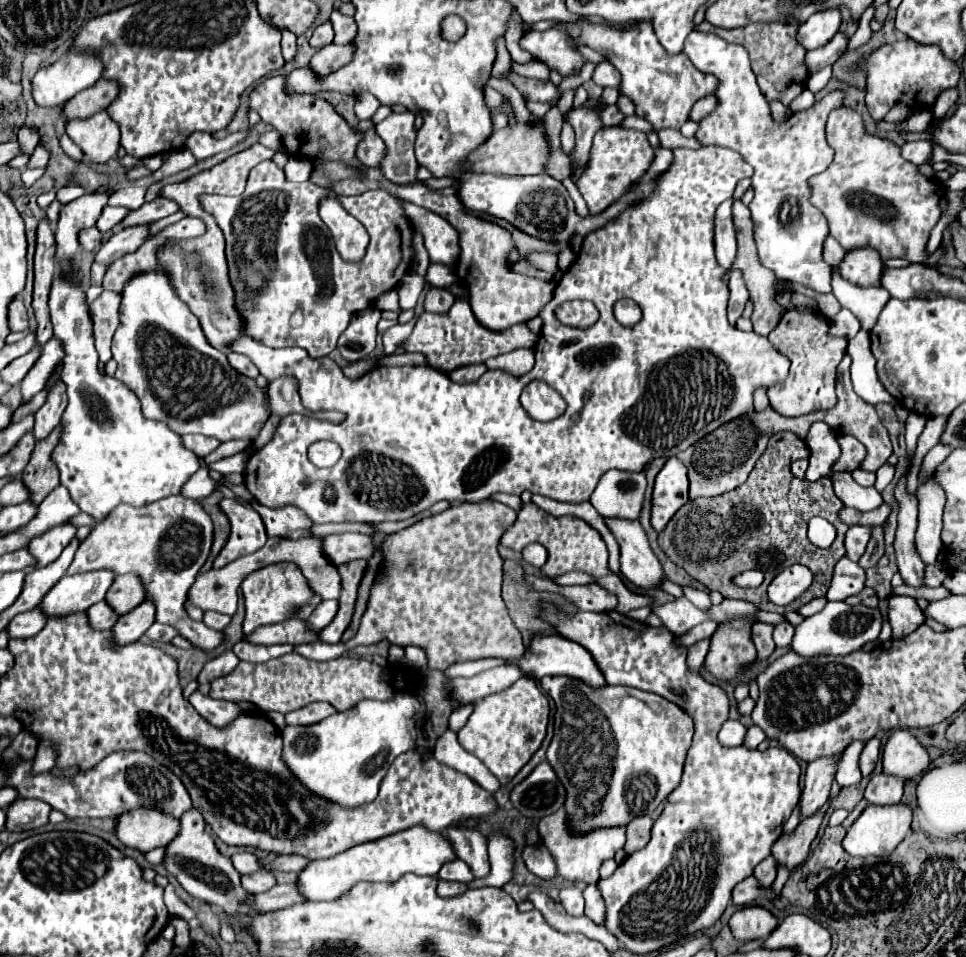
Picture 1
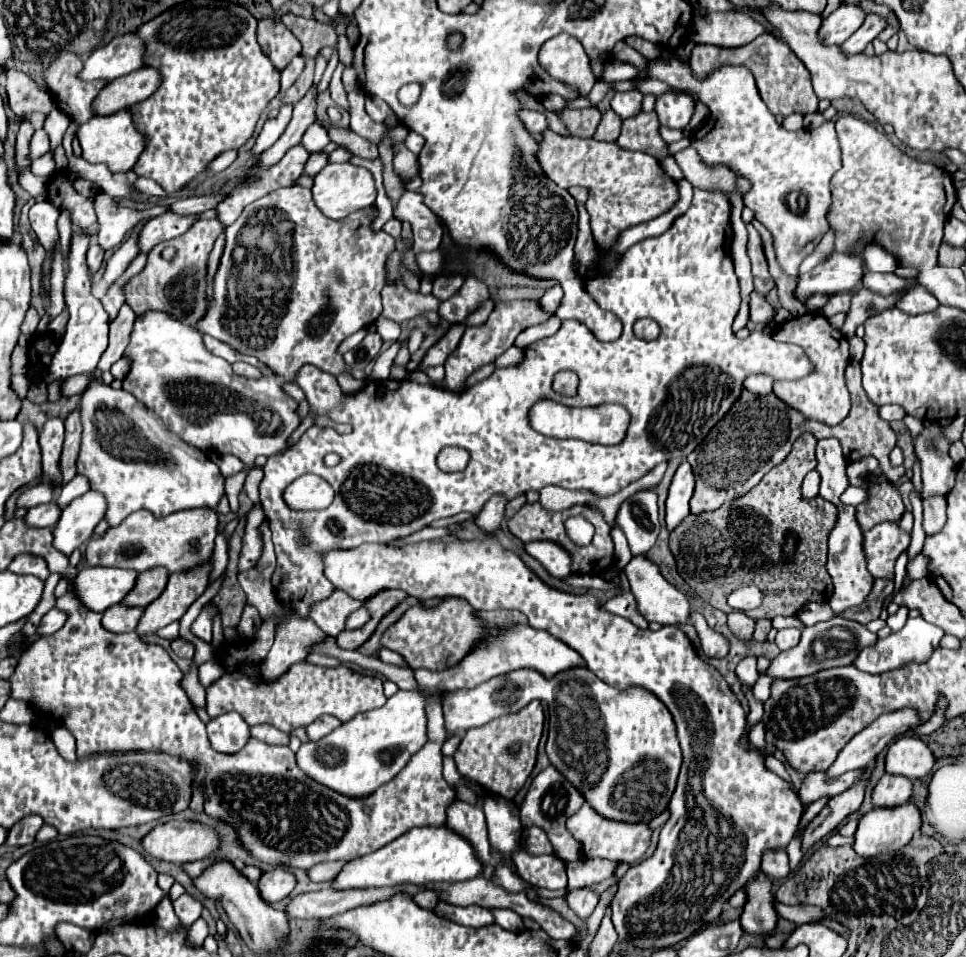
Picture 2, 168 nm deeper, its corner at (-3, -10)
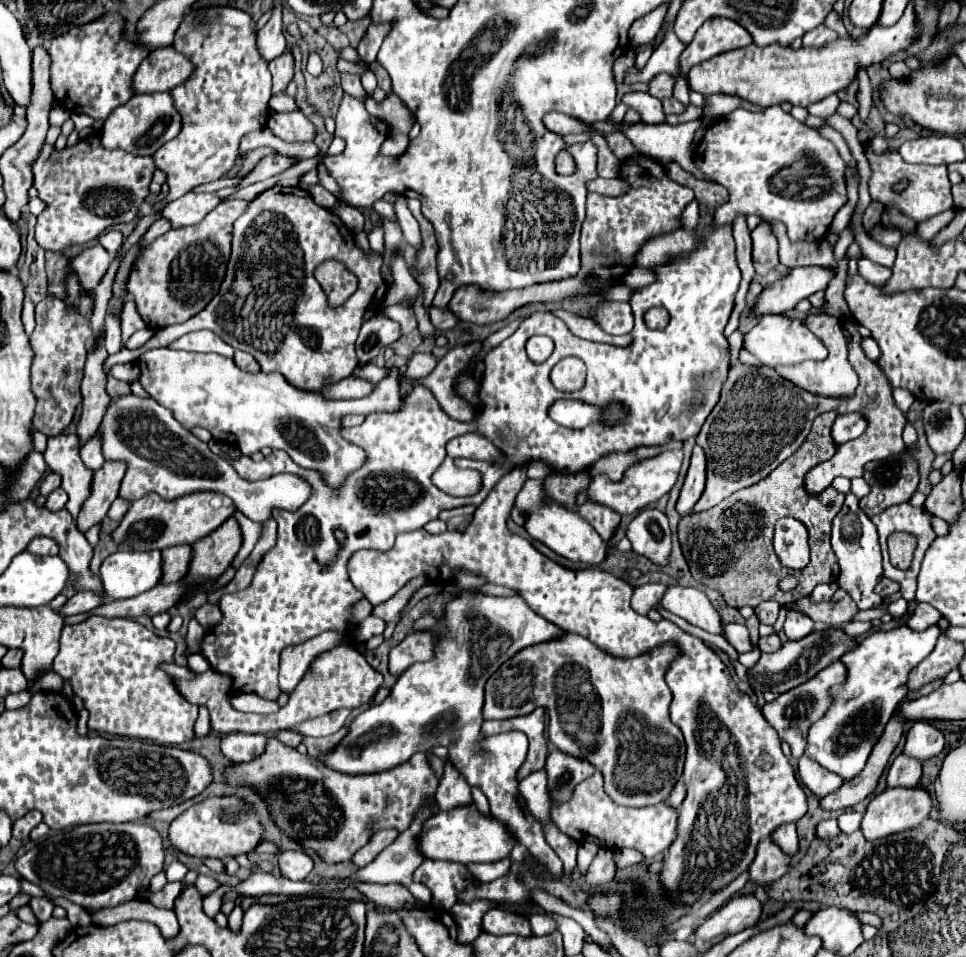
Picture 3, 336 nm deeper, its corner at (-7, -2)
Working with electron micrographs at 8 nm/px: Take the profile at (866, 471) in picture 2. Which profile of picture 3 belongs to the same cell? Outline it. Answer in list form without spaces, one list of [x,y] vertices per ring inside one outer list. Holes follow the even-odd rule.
[[[905,449],[883,461],[867,463],[863,479],[871,485],[871,493],[859,501],[859,507],[867,517],[873,517],[891,505],[911,499],[919,485],[919,463]]]

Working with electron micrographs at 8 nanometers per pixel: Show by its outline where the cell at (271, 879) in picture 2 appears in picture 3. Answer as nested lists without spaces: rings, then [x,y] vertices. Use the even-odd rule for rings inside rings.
[[[285,851],[279,855],[279,869],[291,881],[303,881],[313,871],[313,859],[303,851]]]

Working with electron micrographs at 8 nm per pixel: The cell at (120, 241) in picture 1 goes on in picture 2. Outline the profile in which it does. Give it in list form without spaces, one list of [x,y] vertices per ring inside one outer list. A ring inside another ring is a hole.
[[[163,213],[163,215],[147,221],[145,227],[141,229],[139,237],[137,237],[139,251],[149,253],[157,243],[183,235],[195,223],[195,219],[197,219],[195,215],[181,217],[181,215],[175,215],[175,213]]]

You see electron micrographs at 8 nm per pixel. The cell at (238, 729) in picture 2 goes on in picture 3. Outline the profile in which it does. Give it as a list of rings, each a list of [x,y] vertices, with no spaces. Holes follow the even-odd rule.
[[[231,733],[221,741],[221,751],[231,763],[249,763],[265,751],[267,737],[251,733]]]

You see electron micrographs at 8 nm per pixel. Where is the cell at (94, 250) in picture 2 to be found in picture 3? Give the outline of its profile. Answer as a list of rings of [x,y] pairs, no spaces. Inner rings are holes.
[[[93,245],[83,249],[71,263],[71,271],[75,273],[75,277],[79,279],[79,287],[81,291],[85,291],[87,295],[93,293],[93,289],[101,283],[101,279],[105,277],[109,265],[111,265],[113,257],[101,247],[101,245]]]

